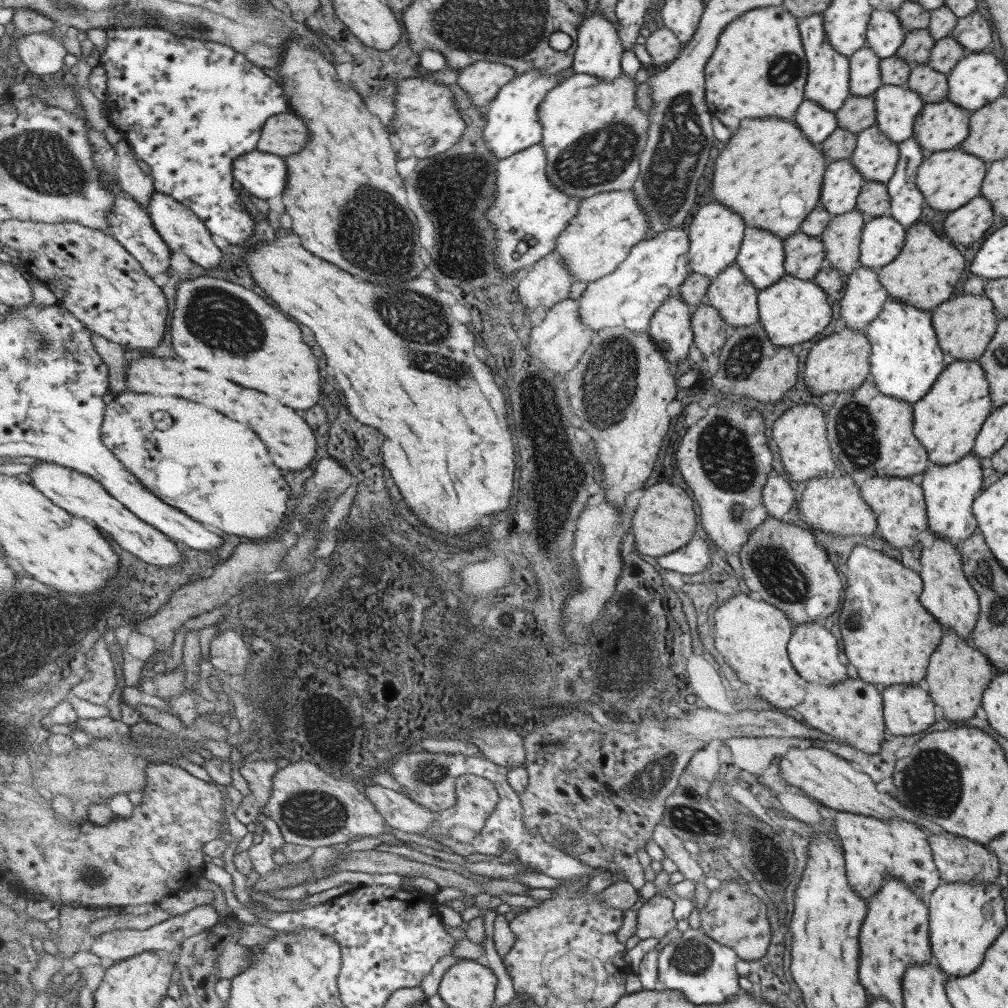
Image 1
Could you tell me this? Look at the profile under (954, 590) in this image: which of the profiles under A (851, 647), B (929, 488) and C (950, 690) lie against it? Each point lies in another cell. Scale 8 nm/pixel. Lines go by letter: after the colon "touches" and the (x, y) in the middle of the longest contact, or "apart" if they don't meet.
A: touches (925, 607)
B: touches (947, 540)
C: touches (956, 634)

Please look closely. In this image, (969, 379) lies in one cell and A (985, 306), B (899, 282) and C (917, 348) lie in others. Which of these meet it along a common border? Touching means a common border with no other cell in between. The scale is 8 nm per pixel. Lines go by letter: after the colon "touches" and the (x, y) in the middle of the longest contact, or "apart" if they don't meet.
A: touches (965, 359)
B: apart
C: touches (930, 386)

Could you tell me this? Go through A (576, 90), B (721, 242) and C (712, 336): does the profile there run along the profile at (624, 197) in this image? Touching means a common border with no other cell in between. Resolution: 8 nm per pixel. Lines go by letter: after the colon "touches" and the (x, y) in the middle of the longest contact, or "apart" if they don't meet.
A: touches (606, 191)
B: apart
C: apart

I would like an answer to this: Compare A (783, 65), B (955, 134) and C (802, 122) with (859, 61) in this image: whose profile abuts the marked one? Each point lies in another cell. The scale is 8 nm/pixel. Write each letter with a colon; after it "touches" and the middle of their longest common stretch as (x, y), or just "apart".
A: apart
B: apart
C: apart

